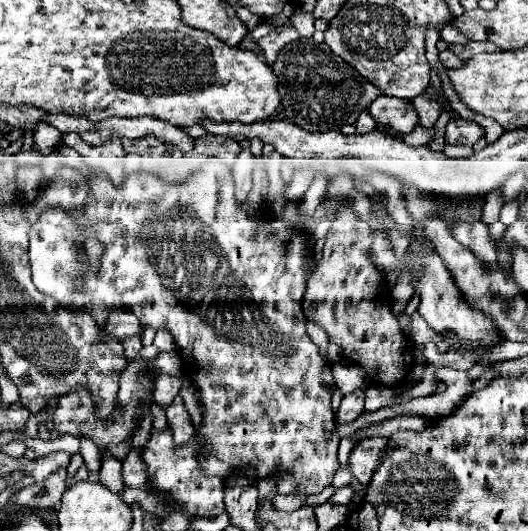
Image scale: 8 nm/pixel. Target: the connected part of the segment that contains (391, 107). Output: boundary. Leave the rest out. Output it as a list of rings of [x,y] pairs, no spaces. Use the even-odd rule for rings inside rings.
[[[379,95],[369,107],[373,119],[381,125],[389,125],[399,133],[411,133],[419,121],[419,115],[411,101]]]

